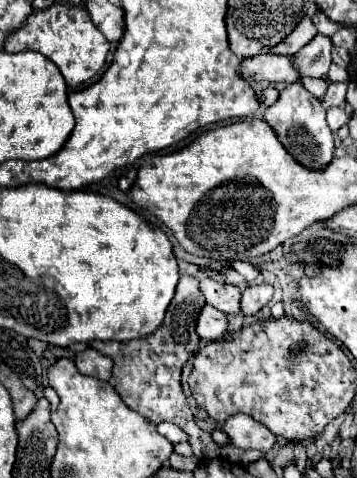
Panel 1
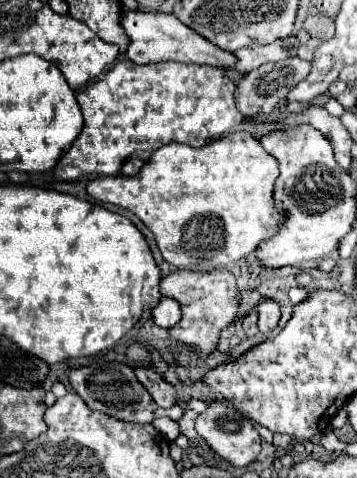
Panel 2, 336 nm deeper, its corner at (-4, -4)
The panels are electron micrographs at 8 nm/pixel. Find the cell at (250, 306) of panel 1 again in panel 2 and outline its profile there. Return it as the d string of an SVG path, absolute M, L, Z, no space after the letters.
M263 299L257 305L257 313L259 313L259 331L261 333L271 333L277 323L279 323L279 303L275 299Z

